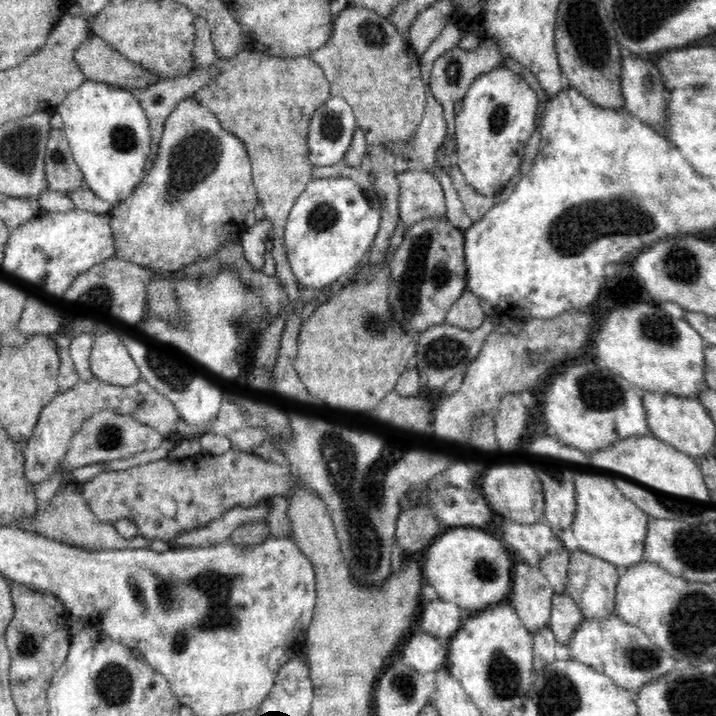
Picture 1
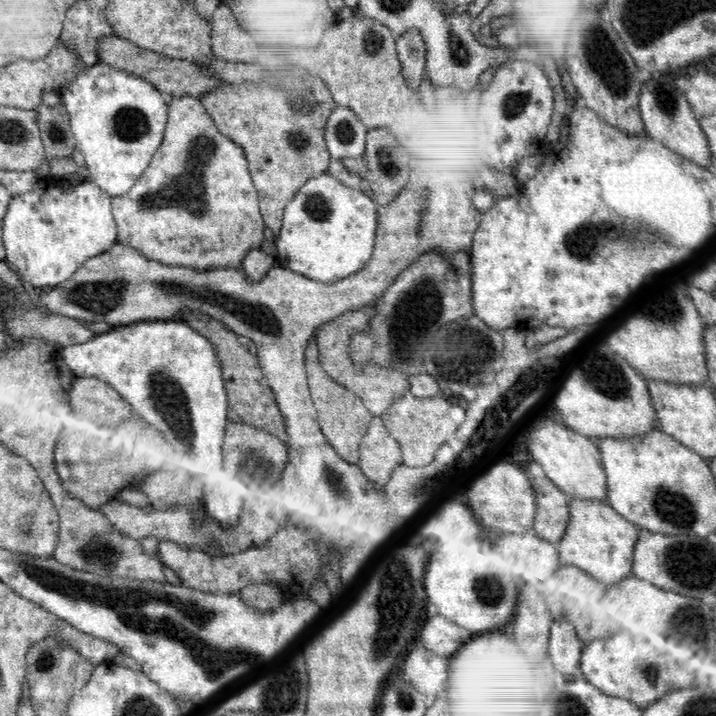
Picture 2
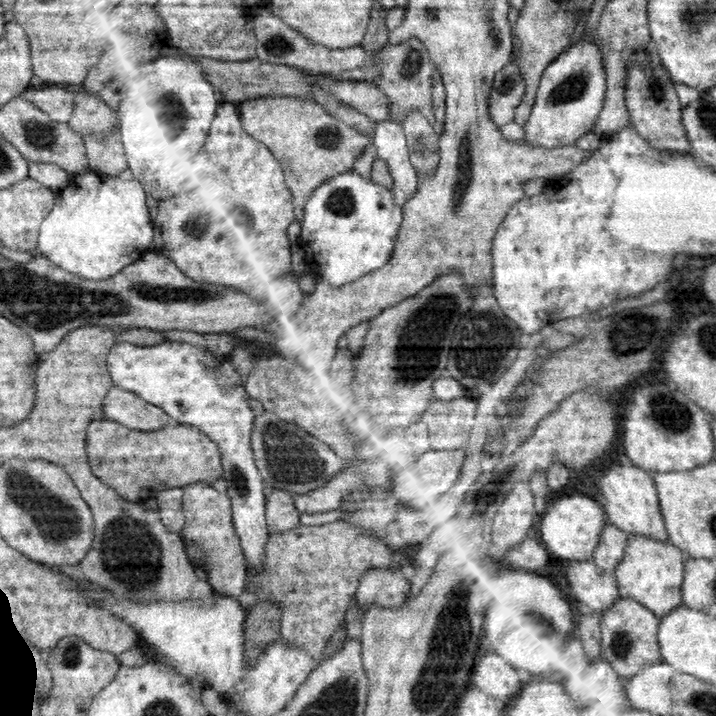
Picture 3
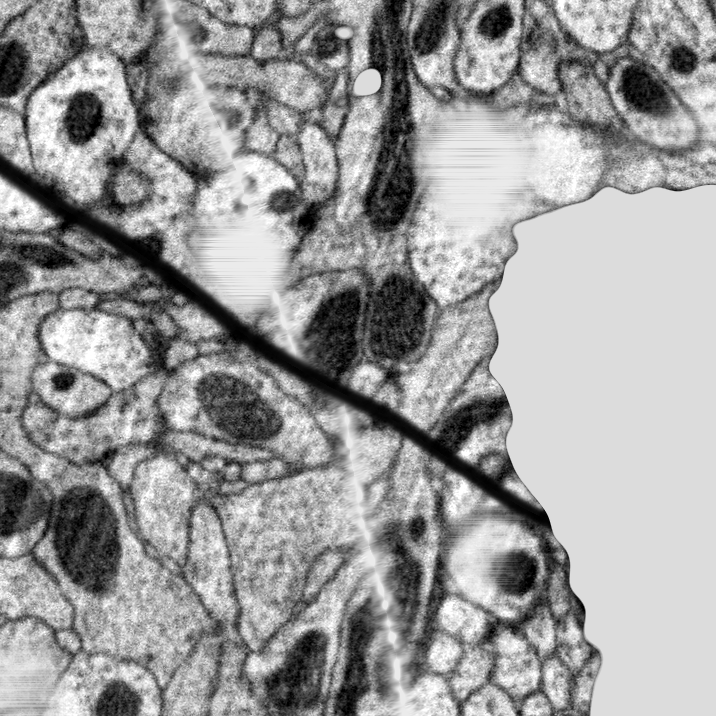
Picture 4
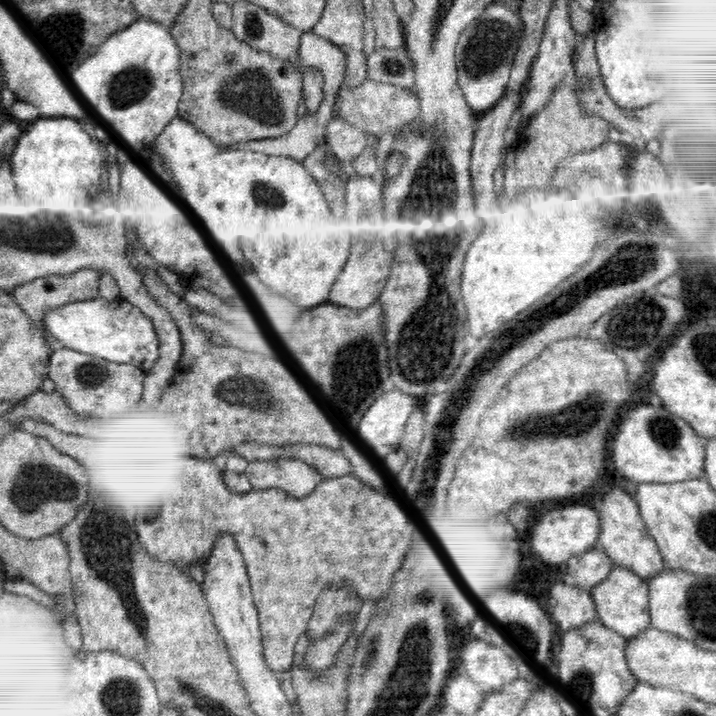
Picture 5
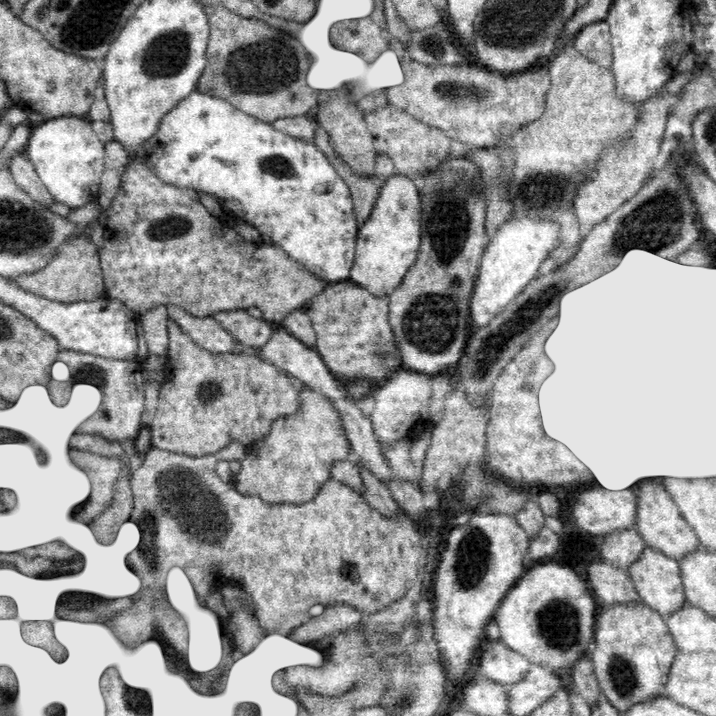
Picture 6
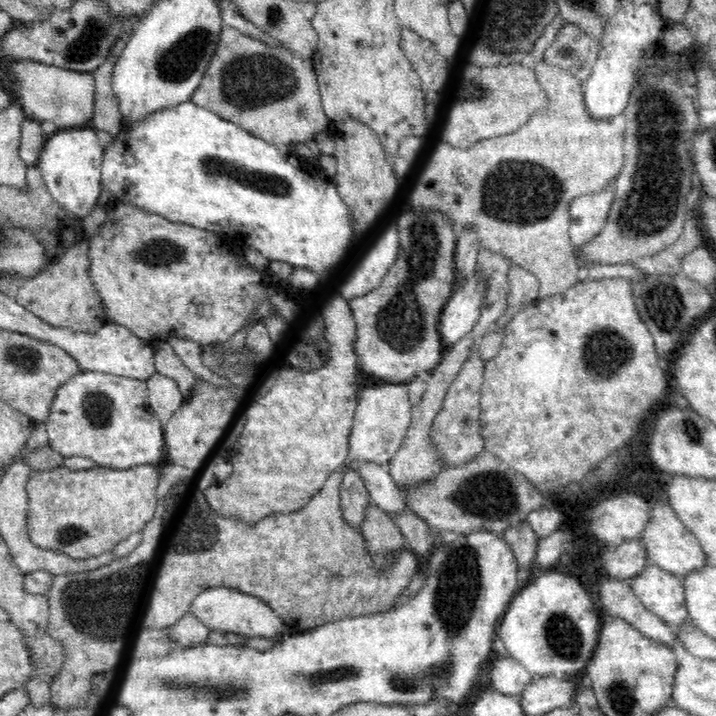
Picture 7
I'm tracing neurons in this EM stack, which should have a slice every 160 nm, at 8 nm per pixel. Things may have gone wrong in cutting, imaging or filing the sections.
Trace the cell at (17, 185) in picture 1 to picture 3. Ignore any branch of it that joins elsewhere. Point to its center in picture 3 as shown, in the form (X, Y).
(30, 130)

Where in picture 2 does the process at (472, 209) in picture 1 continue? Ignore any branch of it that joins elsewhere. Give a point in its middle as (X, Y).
(358, 60)

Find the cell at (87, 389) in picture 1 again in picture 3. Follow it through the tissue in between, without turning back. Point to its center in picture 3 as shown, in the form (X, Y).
(137, 465)

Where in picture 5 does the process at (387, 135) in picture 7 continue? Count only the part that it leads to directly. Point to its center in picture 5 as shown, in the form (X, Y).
(342, 23)

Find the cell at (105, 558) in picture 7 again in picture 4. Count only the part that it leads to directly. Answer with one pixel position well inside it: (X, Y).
(21, 588)

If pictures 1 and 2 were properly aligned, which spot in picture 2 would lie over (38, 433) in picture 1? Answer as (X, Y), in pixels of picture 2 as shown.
(46, 458)

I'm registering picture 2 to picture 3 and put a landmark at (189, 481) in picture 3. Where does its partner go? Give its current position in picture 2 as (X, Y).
(171, 482)

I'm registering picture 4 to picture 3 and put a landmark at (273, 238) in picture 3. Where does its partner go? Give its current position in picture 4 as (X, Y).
(187, 242)

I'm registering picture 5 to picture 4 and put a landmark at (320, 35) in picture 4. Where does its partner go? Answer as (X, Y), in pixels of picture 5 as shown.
(367, 49)

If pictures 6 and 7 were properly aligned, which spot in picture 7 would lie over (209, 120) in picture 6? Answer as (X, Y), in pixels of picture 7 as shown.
(209, 136)

